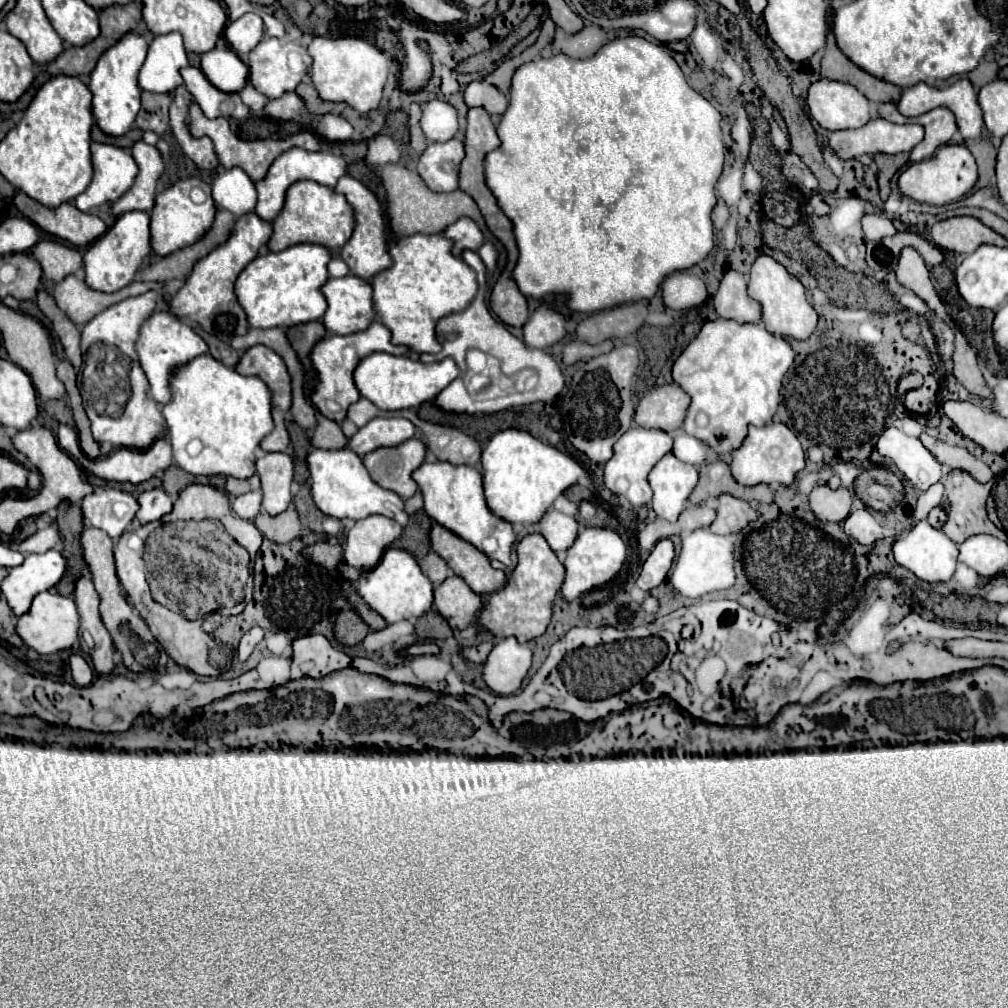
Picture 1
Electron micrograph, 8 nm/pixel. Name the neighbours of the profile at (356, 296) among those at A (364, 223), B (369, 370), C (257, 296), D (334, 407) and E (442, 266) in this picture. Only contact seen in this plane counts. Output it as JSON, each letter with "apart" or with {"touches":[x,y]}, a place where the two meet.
{"A":{"touches":[359,276]},"B":"apart","C":{"touches":[325,298]},"D":{"touches":[352,332]},"E":{"touches":[372,299]}}

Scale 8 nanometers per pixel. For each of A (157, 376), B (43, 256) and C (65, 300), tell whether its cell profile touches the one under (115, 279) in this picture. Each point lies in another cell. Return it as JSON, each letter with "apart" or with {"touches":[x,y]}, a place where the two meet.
{"A":"apart","B":{"touches":[83,261]},"C":{"touches":[105,291]}}

